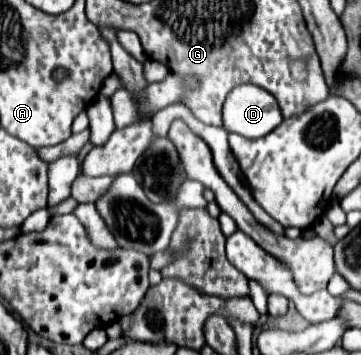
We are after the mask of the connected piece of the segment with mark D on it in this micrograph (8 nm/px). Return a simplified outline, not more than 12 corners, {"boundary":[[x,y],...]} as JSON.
{"boundary":[[255,85],[235,87],[223,105],[225,129],[265,137],[283,115]]}

